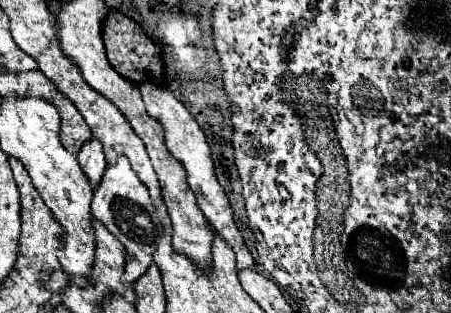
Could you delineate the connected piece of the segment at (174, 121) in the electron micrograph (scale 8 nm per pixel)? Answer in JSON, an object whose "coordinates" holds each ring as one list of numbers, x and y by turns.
{"coordinates":[[142,83,140,85,140,93,146,105,146,111,150,113,150,117,154,117,162,129,164,129,164,141,166,141,166,149,170,151,172,157,176,157,178,161,182,161,182,167,186,171,186,181,192,187,192,193,196,195,198,207,202,209,202,213,206,215,206,219,212,223,212,227,224,237,224,241,234,249,236,253,236,261,238,261,238,269,252,269,254,267,254,259,248,251,248,247,244,245,244,239,232,219,232,209,228,203,228,197,224,193,224,189,220,187,220,183,216,181,214,175,214,163,210,157,210,147,206,143,206,137,202,133,202,129,198,127,198,123,190,117,188,109,164,87,158,87,154,83]]}

